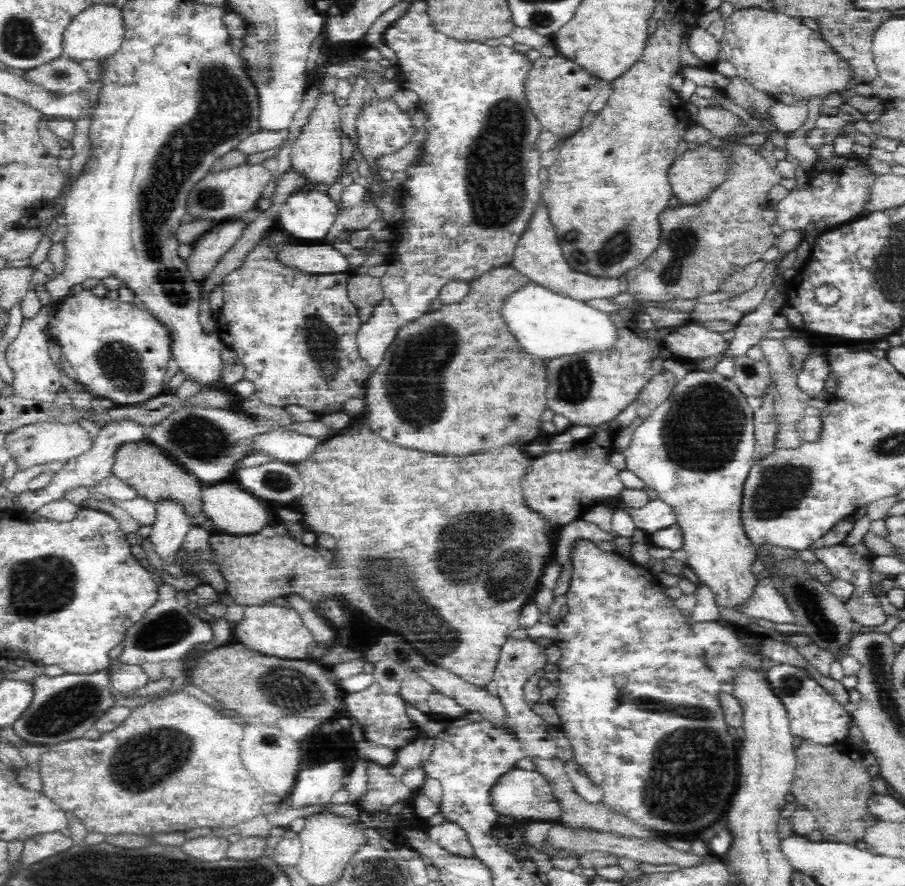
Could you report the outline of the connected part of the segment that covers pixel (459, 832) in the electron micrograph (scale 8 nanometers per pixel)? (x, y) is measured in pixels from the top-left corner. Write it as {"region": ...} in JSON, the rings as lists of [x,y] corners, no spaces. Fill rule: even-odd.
{"region":[[[445,819],[442,827],[427,830],[429,838],[445,848],[452,856],[478,859],[477,849],[472,845],[468,831],[460,823]]]}

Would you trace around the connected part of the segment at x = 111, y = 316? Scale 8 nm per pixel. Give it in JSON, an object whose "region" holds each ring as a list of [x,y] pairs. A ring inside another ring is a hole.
{"region":[[[90,289],[68,293],[52,302],[46,334],[58,346],[60,357],[76,372],[77,382],[96,399],[111,400],[116,406],[138,405],[164,393],[162,386],[171,358],[171,338],[168,329],[152,313],[138,308],[134,302],[96,296]]]}

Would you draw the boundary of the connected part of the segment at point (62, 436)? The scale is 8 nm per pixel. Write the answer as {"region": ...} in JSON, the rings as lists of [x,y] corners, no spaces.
{"region":[[[76,420],[67,423],[40,421],[36,424],[22,426],[14,432],[6,433],[5,442],[8,443],[8,451],[16,459],[19,469],[26,469],[36,464],[48,464],[48,462],[67,463],[73,458],[86,454],[95,440],[92,440],[90,432]]]}

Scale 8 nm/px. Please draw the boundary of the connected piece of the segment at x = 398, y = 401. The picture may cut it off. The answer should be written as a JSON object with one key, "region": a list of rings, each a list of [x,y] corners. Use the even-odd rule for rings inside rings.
{"region":[[[512,264],[493,268],[490,272],[482,274],[482,276],[474,279],[472,284],[469,284],[470,292],[461,301],[458,301],[456,304],[443,305],[437,311],[426,312],[426,314],[419,316],[416,320],[404,323],[398,329],[398,334],[396,334],[394,340],[389,344],[382,363],[378,365],[378,368],[373,369],[366,381],[365,399],[368,401],[368,409],[365,415],[374,431],[391,443],[399,444],[404,448],[429,452],[434,455],[466,457],[514,446],[518,446],[518,449],[525,451],[527,446],[532,444],[542,434],[542,412],[548,409],[548,397],[546,396],[548,381],[544,376],[544,362],[538,360],[537,357],[534,358],[534,356],[522,352],[523,348],[498,316],[497,306],[500,299],[508,291],[524,284],[527,280]]]}

